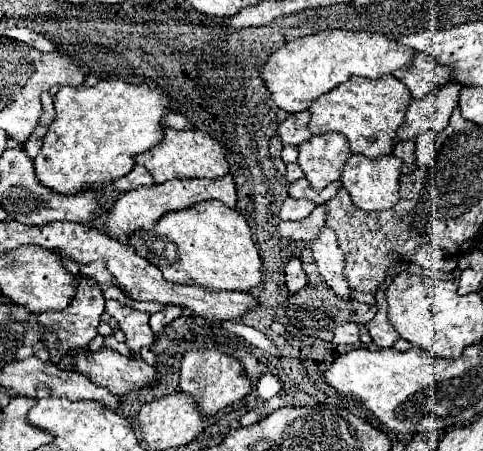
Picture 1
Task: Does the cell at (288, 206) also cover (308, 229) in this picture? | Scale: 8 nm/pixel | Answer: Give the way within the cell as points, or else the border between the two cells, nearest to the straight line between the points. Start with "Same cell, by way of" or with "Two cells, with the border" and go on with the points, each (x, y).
Two cells, with the border (281, 221), (299, 222), (300, 220), (306, 219), (316, 209), (317, 205)

